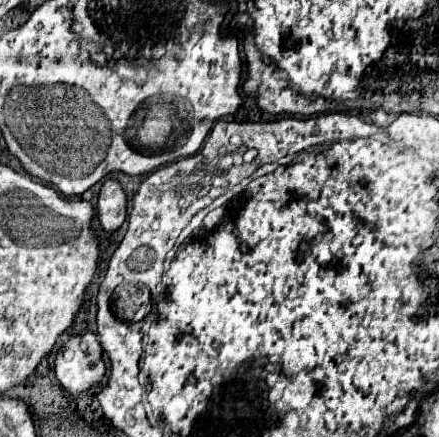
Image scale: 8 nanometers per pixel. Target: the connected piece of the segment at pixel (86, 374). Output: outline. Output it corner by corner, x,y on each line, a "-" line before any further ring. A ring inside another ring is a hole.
92,332
68,340
56,358
56,378
72,398
80,398
96,388
106,374
102,348

